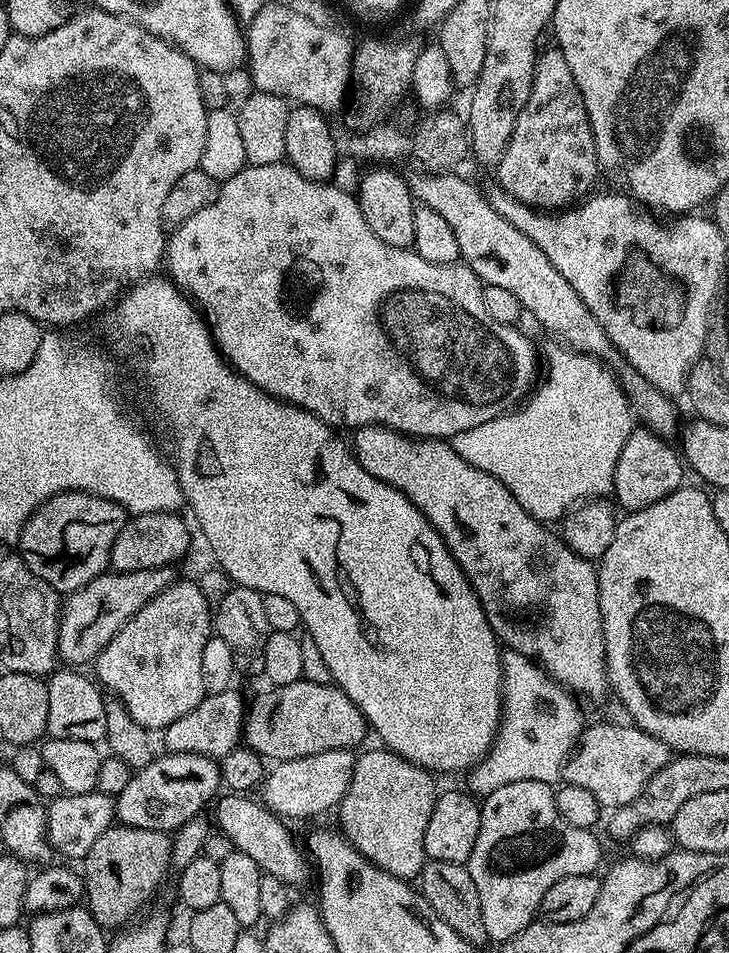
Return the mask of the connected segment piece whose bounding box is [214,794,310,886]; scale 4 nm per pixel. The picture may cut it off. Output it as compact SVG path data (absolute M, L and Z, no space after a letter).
M248 794L221 795L214 804L215 827L224 832L226 838L230 838L235 851L250 854L250 858L258 862L261 873L278 878L289 886L306 883L308 872L310 876L310 860L305 849L301 845L300 848L296 845L296 840L292 837L291 830L288 829L291 827L281 817L264 807L259 799L251 800L252 798Z

